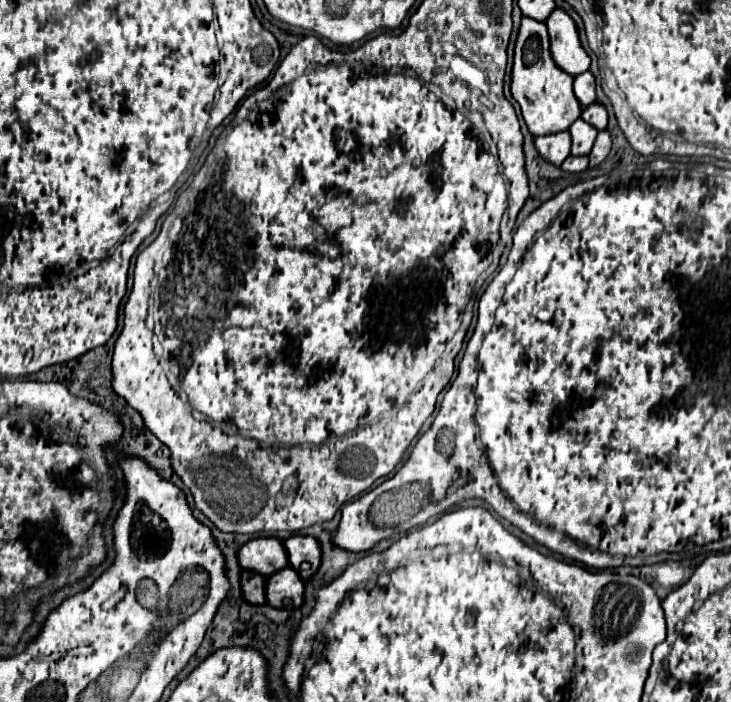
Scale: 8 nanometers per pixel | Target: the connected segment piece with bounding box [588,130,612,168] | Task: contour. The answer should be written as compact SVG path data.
M608 130L600 132L598 138L596 138L596 142L594 142L594 146L592 146L592 152L590 152L590 156L588 156L588 160L590 160L590 162L588 162L588 168L596 168L596 166L608 156L610 144L612 144L612 138L610 138Z

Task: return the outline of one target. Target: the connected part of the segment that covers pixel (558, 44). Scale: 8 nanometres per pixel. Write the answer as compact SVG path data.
M556 8L546 20L550 36L550 54L560 70L570 76L578 76L588 70L590 56L578 40L578 30L574 20L560 8Z

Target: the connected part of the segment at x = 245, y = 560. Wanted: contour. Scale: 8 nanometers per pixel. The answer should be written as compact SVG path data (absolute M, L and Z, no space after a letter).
M256 538L246 542L238 550L238 562L240 562L240 568L268 578L276 570L282 570L284 566L288 566L288 556L280 540Z

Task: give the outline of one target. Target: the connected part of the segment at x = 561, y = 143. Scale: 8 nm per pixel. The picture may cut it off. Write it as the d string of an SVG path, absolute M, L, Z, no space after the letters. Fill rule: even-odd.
M568 132L538 136L538 138L534 138L534 146L536 146L538 154L554 166L560 166L570 156L568 154Z

